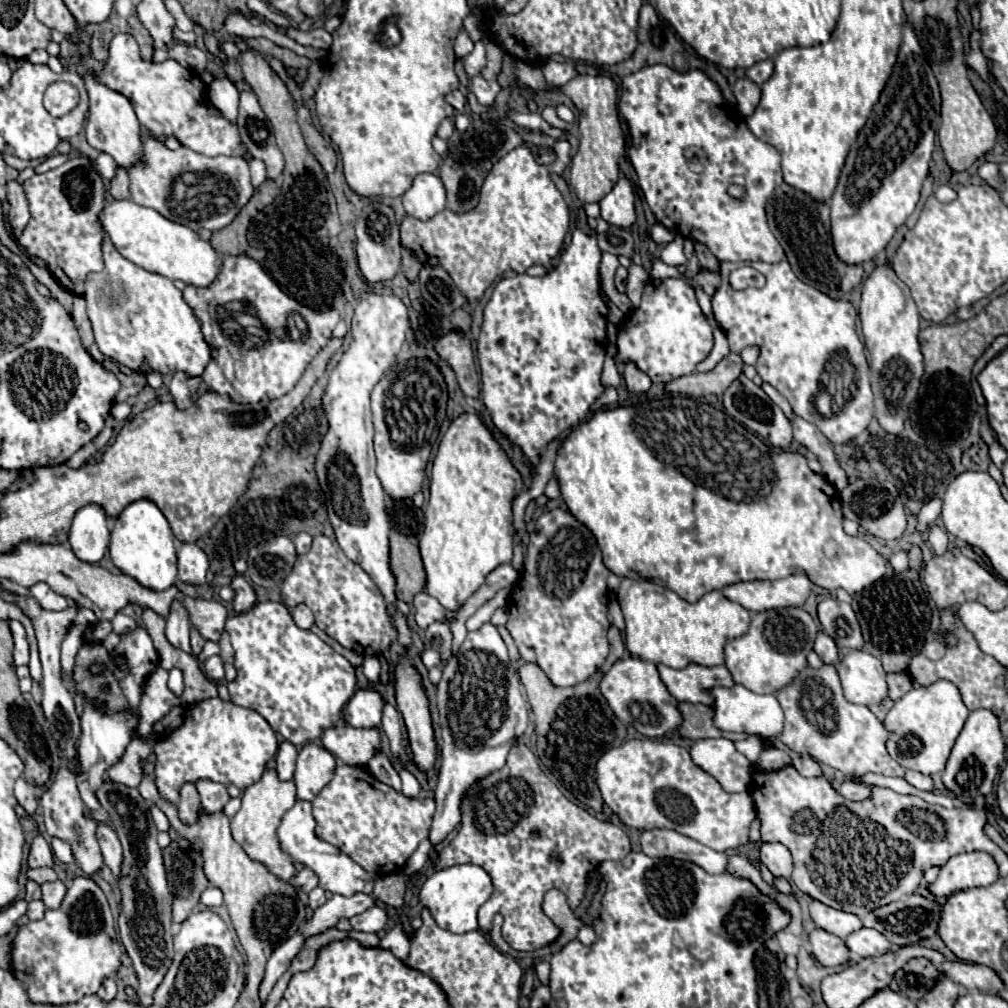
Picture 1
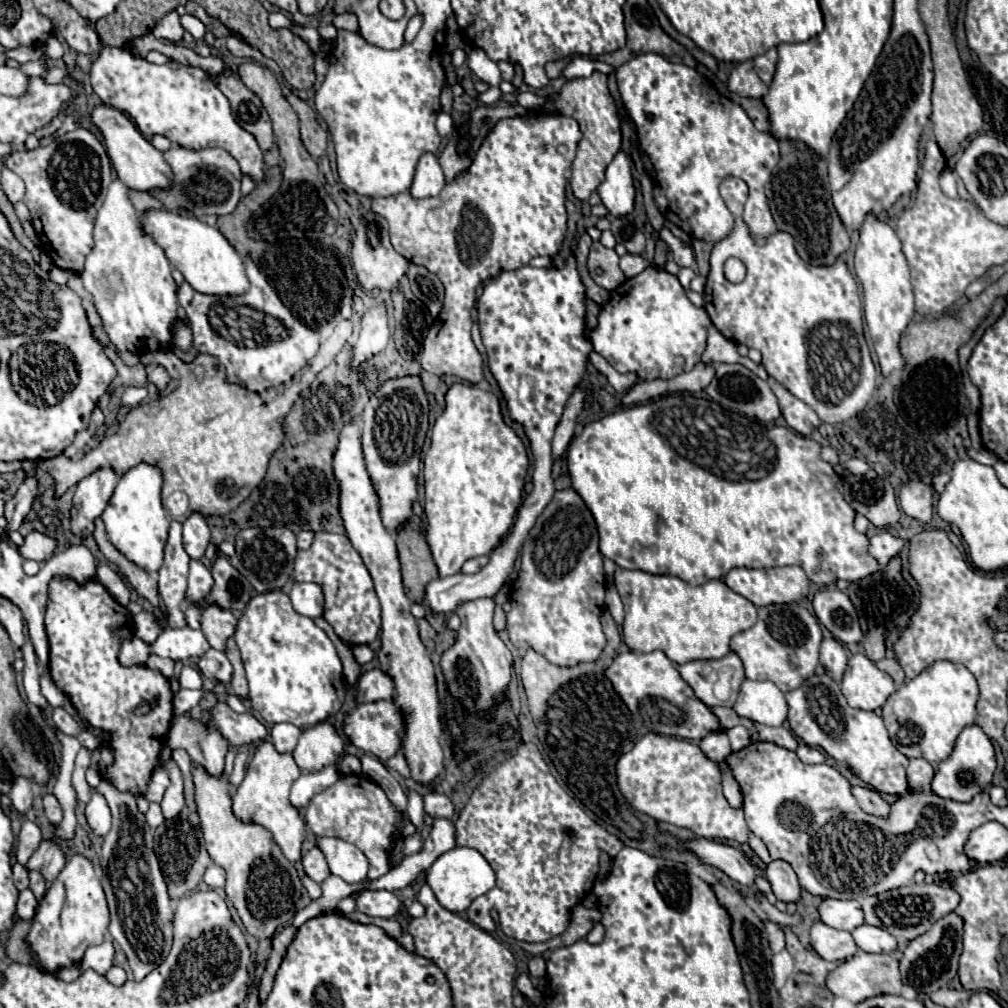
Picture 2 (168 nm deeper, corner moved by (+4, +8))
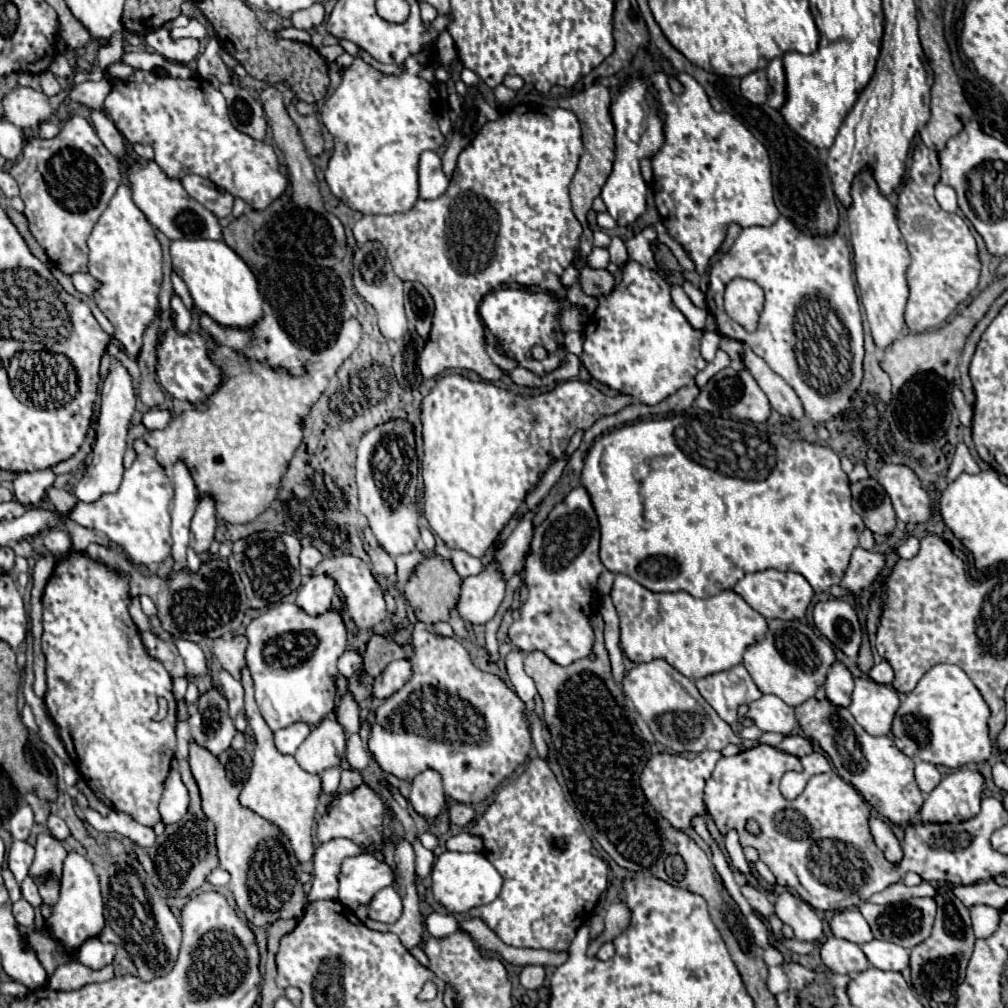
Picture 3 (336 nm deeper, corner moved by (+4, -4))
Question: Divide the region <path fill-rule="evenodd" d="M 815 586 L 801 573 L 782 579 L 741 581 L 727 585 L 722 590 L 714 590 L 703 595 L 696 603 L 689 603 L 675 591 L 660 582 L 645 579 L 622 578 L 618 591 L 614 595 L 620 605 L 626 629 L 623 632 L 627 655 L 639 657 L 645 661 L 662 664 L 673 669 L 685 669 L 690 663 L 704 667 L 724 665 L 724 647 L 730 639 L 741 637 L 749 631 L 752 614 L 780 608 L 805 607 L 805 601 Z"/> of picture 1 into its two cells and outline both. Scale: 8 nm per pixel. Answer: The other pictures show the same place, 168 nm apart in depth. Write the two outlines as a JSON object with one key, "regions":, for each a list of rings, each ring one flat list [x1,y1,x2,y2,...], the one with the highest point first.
{"regions":[[[801,573,782,579,741,581,727,585,723,595,745,607,747,611,761,613,780,608,805,607,805,601,815,586]],[[625,577,614,596,626,624,623,638,627,655,673,669,685,669,690,663,724,665,727,641,745,635,752,619,752,612,727,599,722,590,710,591,696,603,689,603,660,582]]]}

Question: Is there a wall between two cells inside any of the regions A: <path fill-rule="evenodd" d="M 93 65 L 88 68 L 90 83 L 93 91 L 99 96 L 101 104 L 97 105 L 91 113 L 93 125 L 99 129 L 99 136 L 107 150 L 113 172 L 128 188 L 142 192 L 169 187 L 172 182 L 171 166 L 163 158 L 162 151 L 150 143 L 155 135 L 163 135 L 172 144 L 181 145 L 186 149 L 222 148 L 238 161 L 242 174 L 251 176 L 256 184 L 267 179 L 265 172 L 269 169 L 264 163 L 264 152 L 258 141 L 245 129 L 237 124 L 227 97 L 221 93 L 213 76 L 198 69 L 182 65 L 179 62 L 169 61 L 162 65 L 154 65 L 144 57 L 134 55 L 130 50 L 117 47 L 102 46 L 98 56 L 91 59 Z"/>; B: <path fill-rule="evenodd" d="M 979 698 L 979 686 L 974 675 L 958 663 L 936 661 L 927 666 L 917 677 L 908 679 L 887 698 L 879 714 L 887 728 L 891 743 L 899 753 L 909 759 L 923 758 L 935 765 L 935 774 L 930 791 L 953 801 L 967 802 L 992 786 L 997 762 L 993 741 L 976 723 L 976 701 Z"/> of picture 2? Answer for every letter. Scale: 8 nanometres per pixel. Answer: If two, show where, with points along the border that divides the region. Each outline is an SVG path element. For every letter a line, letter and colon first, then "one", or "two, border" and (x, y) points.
A: two, border (102, 102), (120, 108), (131, 119), (136, 128), (149, 139)
B: two, border (975, 723), (968, 724), (956, 736), (950, 753), (935, 765)

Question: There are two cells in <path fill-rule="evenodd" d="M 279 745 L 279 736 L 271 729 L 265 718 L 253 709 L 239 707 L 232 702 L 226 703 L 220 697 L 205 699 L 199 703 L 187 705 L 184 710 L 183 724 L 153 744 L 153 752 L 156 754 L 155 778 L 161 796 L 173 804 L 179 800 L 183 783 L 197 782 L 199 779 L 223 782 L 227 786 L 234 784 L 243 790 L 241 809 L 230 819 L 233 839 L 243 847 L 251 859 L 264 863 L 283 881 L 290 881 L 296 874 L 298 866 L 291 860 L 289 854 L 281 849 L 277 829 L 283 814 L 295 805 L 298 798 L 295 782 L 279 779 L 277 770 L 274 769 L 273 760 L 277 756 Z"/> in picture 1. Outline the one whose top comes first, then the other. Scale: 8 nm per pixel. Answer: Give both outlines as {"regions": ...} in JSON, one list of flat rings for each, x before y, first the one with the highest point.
{"regions":[[[220,697,187,705,183,724,153,744,156,754,155,778,161,796,176,804,183,783,199,779,234,784,244,790,273,765,280,745,279,736,262,715,253,709,225,702]],[[270,765,265,769,259,781,249,785,242,792,241,809,230,819,233,839,243,847,251,859,264,863,273,874,282,878,283,881,290,881,296,874,298,866,296,862,291,860,289,854,281,849,277,829,283,814,291,809,291,806,295,805,298,800,295,782,279,779,277,770,273,765]]]}

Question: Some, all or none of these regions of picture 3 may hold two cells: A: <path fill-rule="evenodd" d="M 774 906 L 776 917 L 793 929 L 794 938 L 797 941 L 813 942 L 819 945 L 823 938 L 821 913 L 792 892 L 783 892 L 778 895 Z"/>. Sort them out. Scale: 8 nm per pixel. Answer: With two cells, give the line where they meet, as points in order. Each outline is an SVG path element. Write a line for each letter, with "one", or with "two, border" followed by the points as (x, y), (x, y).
A: one

